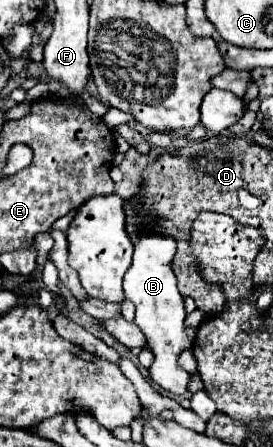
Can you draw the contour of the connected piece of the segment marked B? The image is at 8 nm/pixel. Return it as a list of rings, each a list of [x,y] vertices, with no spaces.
[[[139,235],[139,241],[135,243],[133,251],[133,263],[129,271],[125,273],[123,289],[125,299],[135,303],[135,323],[147,337],[147,347],[153,353],[153,363],[149,367],[149,377],[153,383],[157,383],[161,389],[165,389],[171,395],[183,395],[187,393],[189,373],[179,367],[177,357],[181,351],[189,349],[193,341],[183,333],[185,325],[185,309],[183,309],[183,295],[177,289],[175,273],[171,271],[171,259],[175,255],[177,243],[171,237],[157,237],[157,235]]]

